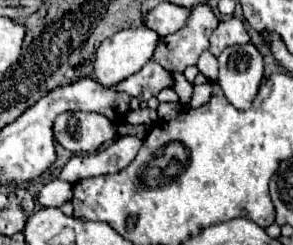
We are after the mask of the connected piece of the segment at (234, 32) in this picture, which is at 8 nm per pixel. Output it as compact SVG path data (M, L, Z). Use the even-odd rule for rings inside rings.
M230 18L226 22L220 22L218 28L214 30L214 34L210 36L210 52L214 56L220 56L220 52L226 46L234 46L234 44L246 44L250 38L242 26L242 22L238 18Z

